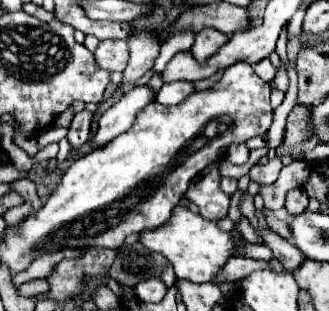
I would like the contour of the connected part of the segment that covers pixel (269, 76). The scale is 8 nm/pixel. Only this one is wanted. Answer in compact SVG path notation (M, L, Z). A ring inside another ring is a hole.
M262 59L260 63L254 65L254 71L260 75L260 79L264 81L272 81L274 79L274 67L270 63L270 59Z

